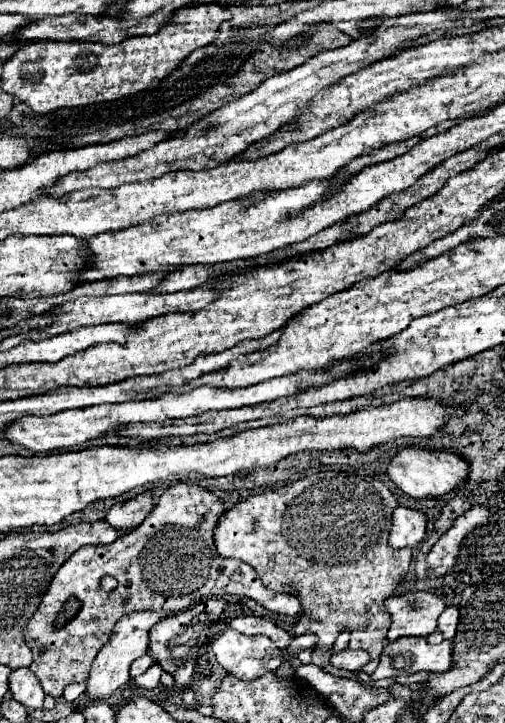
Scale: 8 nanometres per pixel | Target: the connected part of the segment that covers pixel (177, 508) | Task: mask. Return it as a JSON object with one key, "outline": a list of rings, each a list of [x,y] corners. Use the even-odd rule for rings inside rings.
{"outline":[[[177,482],[161,494],[159,502],[141,526],[127,532],[119,538],[119,542],[77,550],[59,568],[45,590],[37,612],[23,628],[23,640],[33,652],[33,674],[39,678],[45,694],[59,698],[63,696],[65,686],[83,682],[89,676],[91,662],[103,642],[111,638],[115,622],[123,614],[131,614],[135,610],[157,608],[179,612],[209,596],[243,594],[265,606],[269,612],[289,614],[293,618],[303,614],[299,598],[267,590],[251,566],[233,558],[219,558],[219,554],[215,554],[213,528],[223,512],[223,502],[213,492],[191,482]],[[103,576],[117,578],[119,586],[115,592],[103,594],[103,590],[99,590],[99,580]],[[71,594],[75,594],[83,606],[75,618],[65,624],[65,628],[57,630],[53,626],[55,618]]]}

